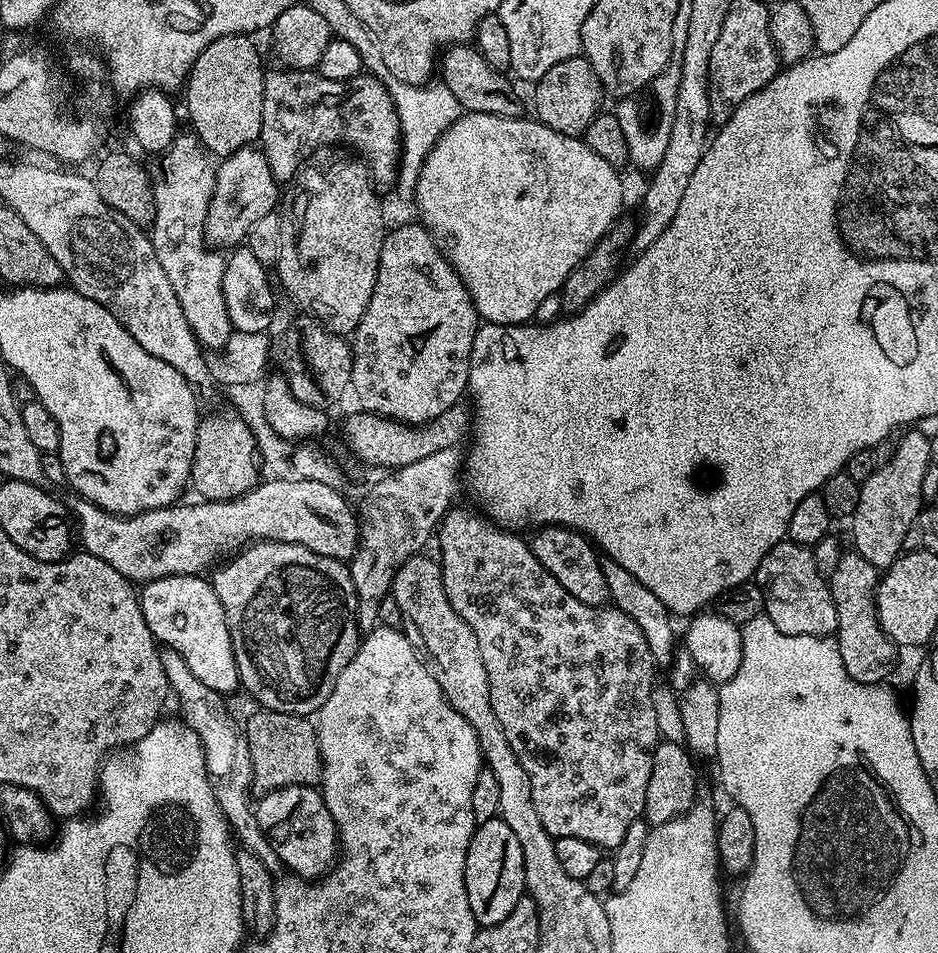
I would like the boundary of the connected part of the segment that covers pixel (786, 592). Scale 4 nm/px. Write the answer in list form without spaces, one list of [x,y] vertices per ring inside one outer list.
[[[787,538],[781,540],[762,558],[754,580],[760,585],[764,595],[763,615],[768,616],[770,622],[778,626],[778,630],[795,636],[832,636],[835,633],[838,614],[834,606],[834,598],[828,589],[826,577],[818,570],[818,566],[814,566],[814,554],[809,545],[796,544]]]

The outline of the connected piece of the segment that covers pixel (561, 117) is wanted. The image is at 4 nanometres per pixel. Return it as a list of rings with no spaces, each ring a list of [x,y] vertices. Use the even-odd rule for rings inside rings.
[[[583,55],[570,58],[566,62],[558,62],[558,66],[550,66],[550,70],[546,70],[546,74],[542,74],[542,78],[535,81],[534,88],[537,112],[535,115],[540,123],[567,136],[583,137],[586,126],[590,126],[590,122],[602,108],[600,80]]]

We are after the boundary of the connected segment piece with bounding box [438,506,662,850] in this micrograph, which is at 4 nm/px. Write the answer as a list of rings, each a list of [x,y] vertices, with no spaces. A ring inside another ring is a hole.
[[[449,508],[439,523],[438,538],[439,536],[438,563],[446,598],[450,598],[450,606],[454,606],[454,610],[468,623],[470,630],[474,630],[474,638],[478,638],[478,650],[482,650],[482,666],[486,666],[494,714],[498,714],[498,722],[502,722],[502,730],[506,730],[506,738],[514,754],[518,754],[518,762],[522,762],[530,778],[530,794],[534,798],[538,816],[542,818],[542,826],[546,826],[553,838],[586,838],[586,842],[597,844],[601,850],[619,848],[632,823],[645,815],[646,788],[652,773],[654,750],[662,740],[652,697],[652,675],[658,672],[658,665],[652,660],[650,646],[646,646],[642,630],[638,630],[638,622],[634,622],[634,618],[627,616],[621,608],[587,604],[574,598],[574,594],[565,590],[558,578],[554,578],[554,574],[550,574],[550,570],[546,570],[542,562],[538,562],[527,539],[523,540],[520,534],[499,523],[491,524],[486,517],[479,516],[468,508]]]

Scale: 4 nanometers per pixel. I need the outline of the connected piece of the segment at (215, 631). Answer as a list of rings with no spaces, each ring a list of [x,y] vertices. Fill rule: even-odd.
[[[200,574],[160,577],[145,583],[138,595],[142,618],[146,618],[152,637],[163,647],[178,650],[182,662],[190,666],[202,686],[221,694],[241,687],[226,614],[218,594],[212,589],[211,579]]]

